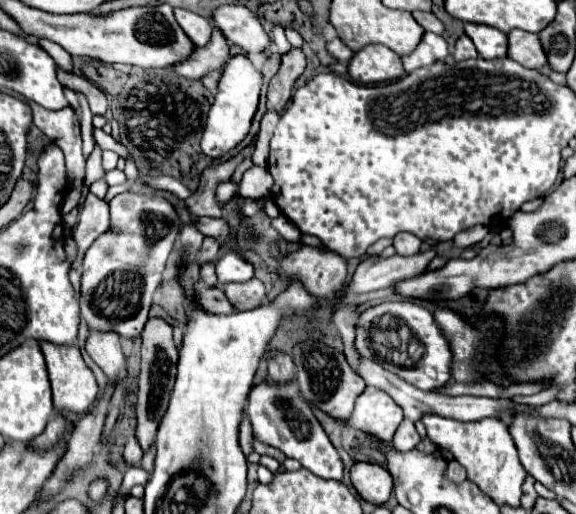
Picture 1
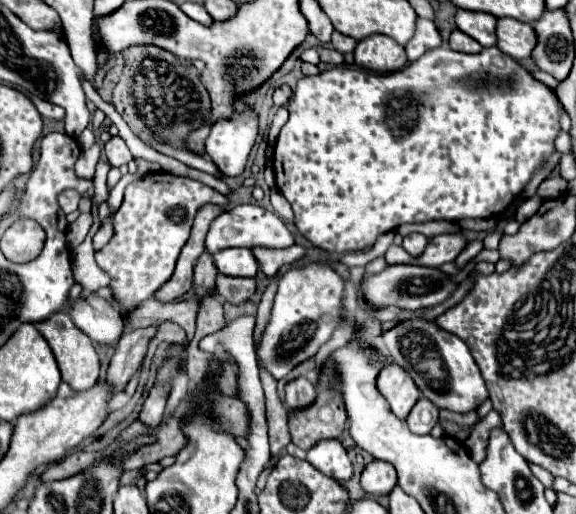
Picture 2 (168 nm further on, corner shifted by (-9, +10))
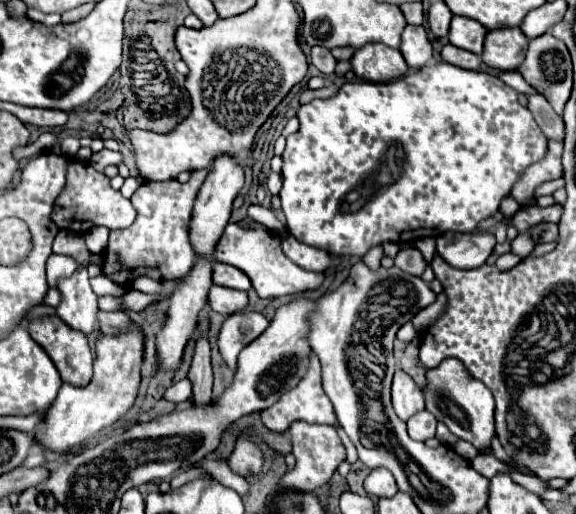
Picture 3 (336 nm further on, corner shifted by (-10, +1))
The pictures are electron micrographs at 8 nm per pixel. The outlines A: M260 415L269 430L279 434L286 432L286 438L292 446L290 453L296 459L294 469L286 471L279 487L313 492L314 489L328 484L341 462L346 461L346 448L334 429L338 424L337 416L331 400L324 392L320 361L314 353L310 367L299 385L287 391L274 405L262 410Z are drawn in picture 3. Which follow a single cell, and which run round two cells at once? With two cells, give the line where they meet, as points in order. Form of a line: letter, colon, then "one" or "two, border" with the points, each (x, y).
A: two, border (333, 426), (326, 423), (309, 423), (306, 420), (297, 419), (290, 424), (286, 432)

